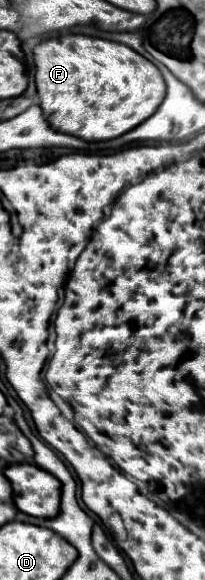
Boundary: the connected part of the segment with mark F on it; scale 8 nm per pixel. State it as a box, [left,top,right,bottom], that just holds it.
[34,33,166,141]

